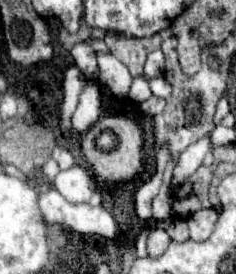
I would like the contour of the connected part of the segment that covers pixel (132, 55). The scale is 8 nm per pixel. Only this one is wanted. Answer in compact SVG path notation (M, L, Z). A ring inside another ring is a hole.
M170 28L154 34L150 38L124 38L118 34L108 34L104 42L108 44L110 52L122 60L122 64L132 64L132 68L138 68L138 76L142 76L142 68L146 62L146 56L160 48L164 38L168 38L172 32Z

